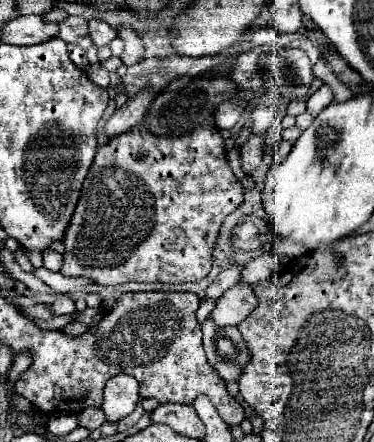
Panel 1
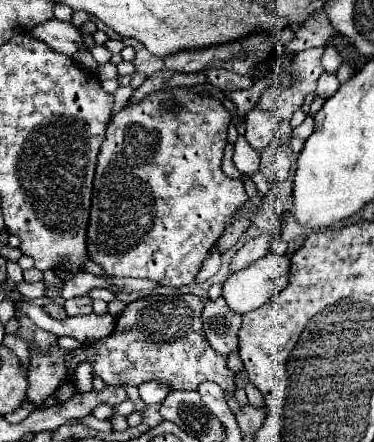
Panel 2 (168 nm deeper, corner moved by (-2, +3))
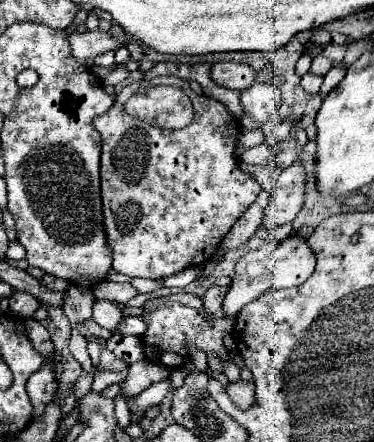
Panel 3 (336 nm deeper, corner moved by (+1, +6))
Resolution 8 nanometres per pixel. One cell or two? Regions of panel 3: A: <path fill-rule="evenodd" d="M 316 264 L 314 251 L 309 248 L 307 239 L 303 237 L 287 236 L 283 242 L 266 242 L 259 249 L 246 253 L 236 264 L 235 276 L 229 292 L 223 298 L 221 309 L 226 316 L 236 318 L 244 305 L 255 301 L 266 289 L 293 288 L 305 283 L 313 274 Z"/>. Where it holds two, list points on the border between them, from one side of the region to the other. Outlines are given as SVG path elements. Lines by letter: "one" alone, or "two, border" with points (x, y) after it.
A: one

